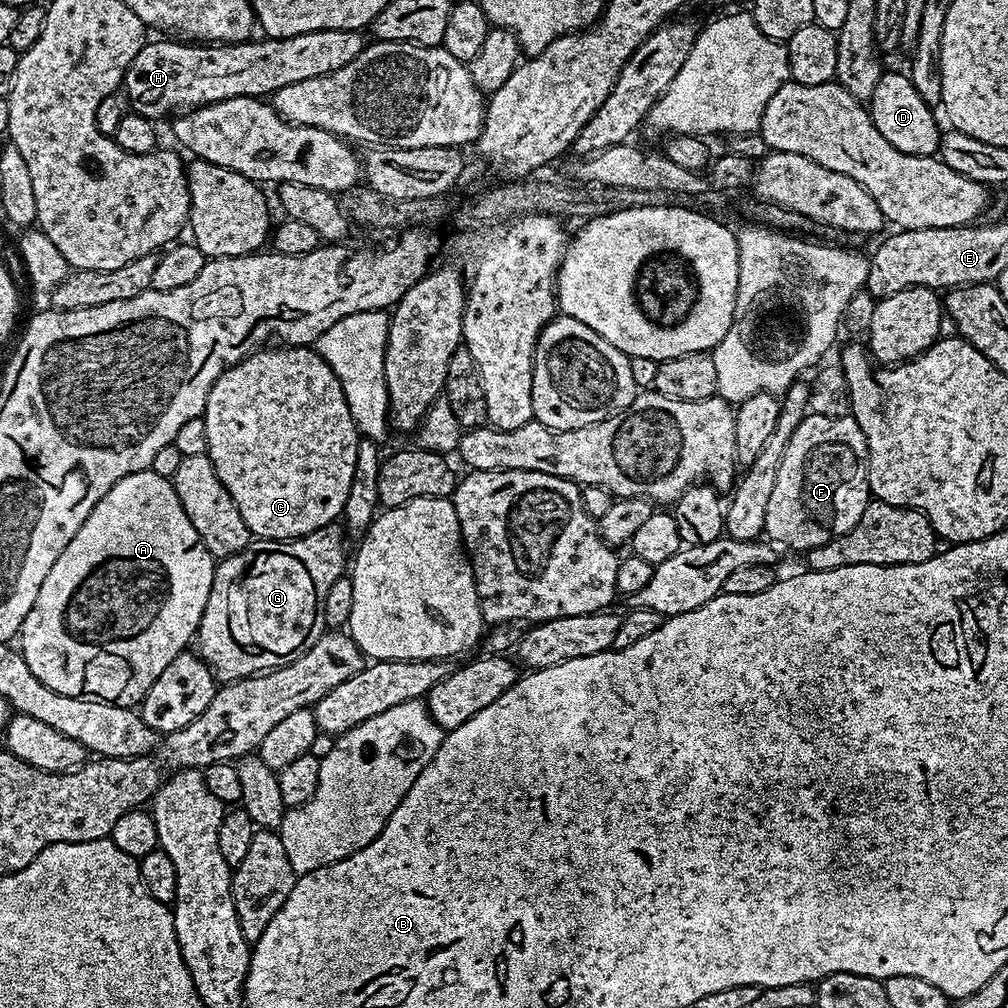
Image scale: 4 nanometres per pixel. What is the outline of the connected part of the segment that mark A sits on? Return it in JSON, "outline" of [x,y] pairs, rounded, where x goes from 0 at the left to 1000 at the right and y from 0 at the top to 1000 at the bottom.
{"outline":[[[150,466],[134,468],[118,476],[100,494],[97,502],[93,502],[93,506],[89,506],[89,510],[85,514],[85,518],[81,518],[77,530],[73,530],[73,534],[69,534],[69,538],[65,542],[65,546],[62,546],[58,558],[54,558],[54,562],[50,562],[50,569],[46,569],[46,577],[42,577],[42,585],[38,585],[38,593],[34,593],[34,601],[30,605],[30,609],[26,609],[20,622],[18,645],[26,653],[26,661],[30,661],[34,673],[38,673],[38,677],[50,681],[50,685],[63,690],[81,690],[102,694],[104,698],[116,698],[122,702],[131,702],[138,699],[139,695],[143,693],[143,689],[149,685],[149,681],[153,681],[157,669],[161,669],[161,665],[165,665],[165,661],[169,661],[169,657],[173,657],[176,649],[184,646],[189,640],[187,638],[189,637],[194,622],[196,622],[195,627],[199,622],[198,614],[201,613],[202,606],[206,603],[206,594],[210,591],[210,578],[213,575],[216,575],[215,557],[208,550],[208,546],[204,546],[196,526],[192,526],[192,522],[177,494],[174,479],[168,473],[158,472]]]}

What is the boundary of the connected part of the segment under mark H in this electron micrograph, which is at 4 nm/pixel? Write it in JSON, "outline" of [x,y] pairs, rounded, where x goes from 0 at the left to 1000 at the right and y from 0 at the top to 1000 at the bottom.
{"outline":[[[312,30],[292,38],[257,38],[241,43],[215,43],[213,46],[203,46],[198,42],[178,44],[175,40],[155,40],[152,44],[151,41],[145,42],[125,69],[121,91],[125,99],[127,94],[131,102],[128,103],[130,110],[152,121],[158,120],[158,115],[170,116],[233,95],[266,97],[270,92],[280,89],[280,85],[292,85],[292,81],[304,81],[304,77],[322,75],[351,62],[351,58],[355,58],[357,51],[363,47],[363,40],[357,36],[360,35],[353,30]]]}

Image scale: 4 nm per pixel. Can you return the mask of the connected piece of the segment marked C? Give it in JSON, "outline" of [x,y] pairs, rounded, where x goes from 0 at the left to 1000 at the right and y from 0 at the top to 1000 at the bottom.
{"outline":[[[263,344],[261,347],[255,347],[237,361],[233,361],[232,364],[224,365],[208,387],[201,412],[206,436],[204,450],[210,456],[210,461],[220,482],[224,482],[228,494],[232,494],[251,533],[260,536],[294,536],[297,532],[307,532],[312,526],[322,524],[323,521],[338,515],[343,502],[343,494],[347,490],[347,478],[351,474],[351,458],[355,454],[355,442],[359,436],[351,415],[347,411],[347,403],[343,399],[343,391],[339,387],[337,376],[331,371],[331,367],[327,367],[327,363],[317,354],[317,350],[313,348],[313,344],[277,344]]]}

